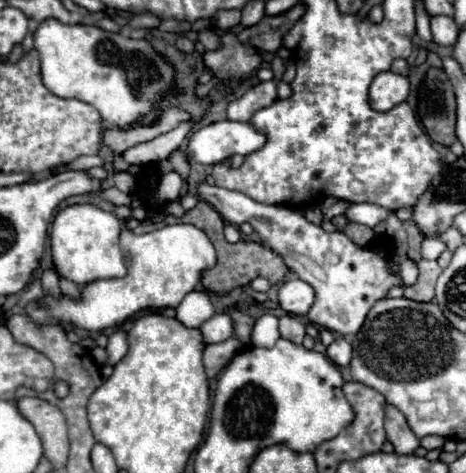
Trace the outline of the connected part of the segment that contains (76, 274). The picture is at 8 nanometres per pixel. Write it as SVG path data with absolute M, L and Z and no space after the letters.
M76 203L60 209L50 231L52 259L58 275L74 281L76 285L86 285L94 279L124 277L126 263L118 247L120 229L122 221L114 213L102 211L92 203Z

